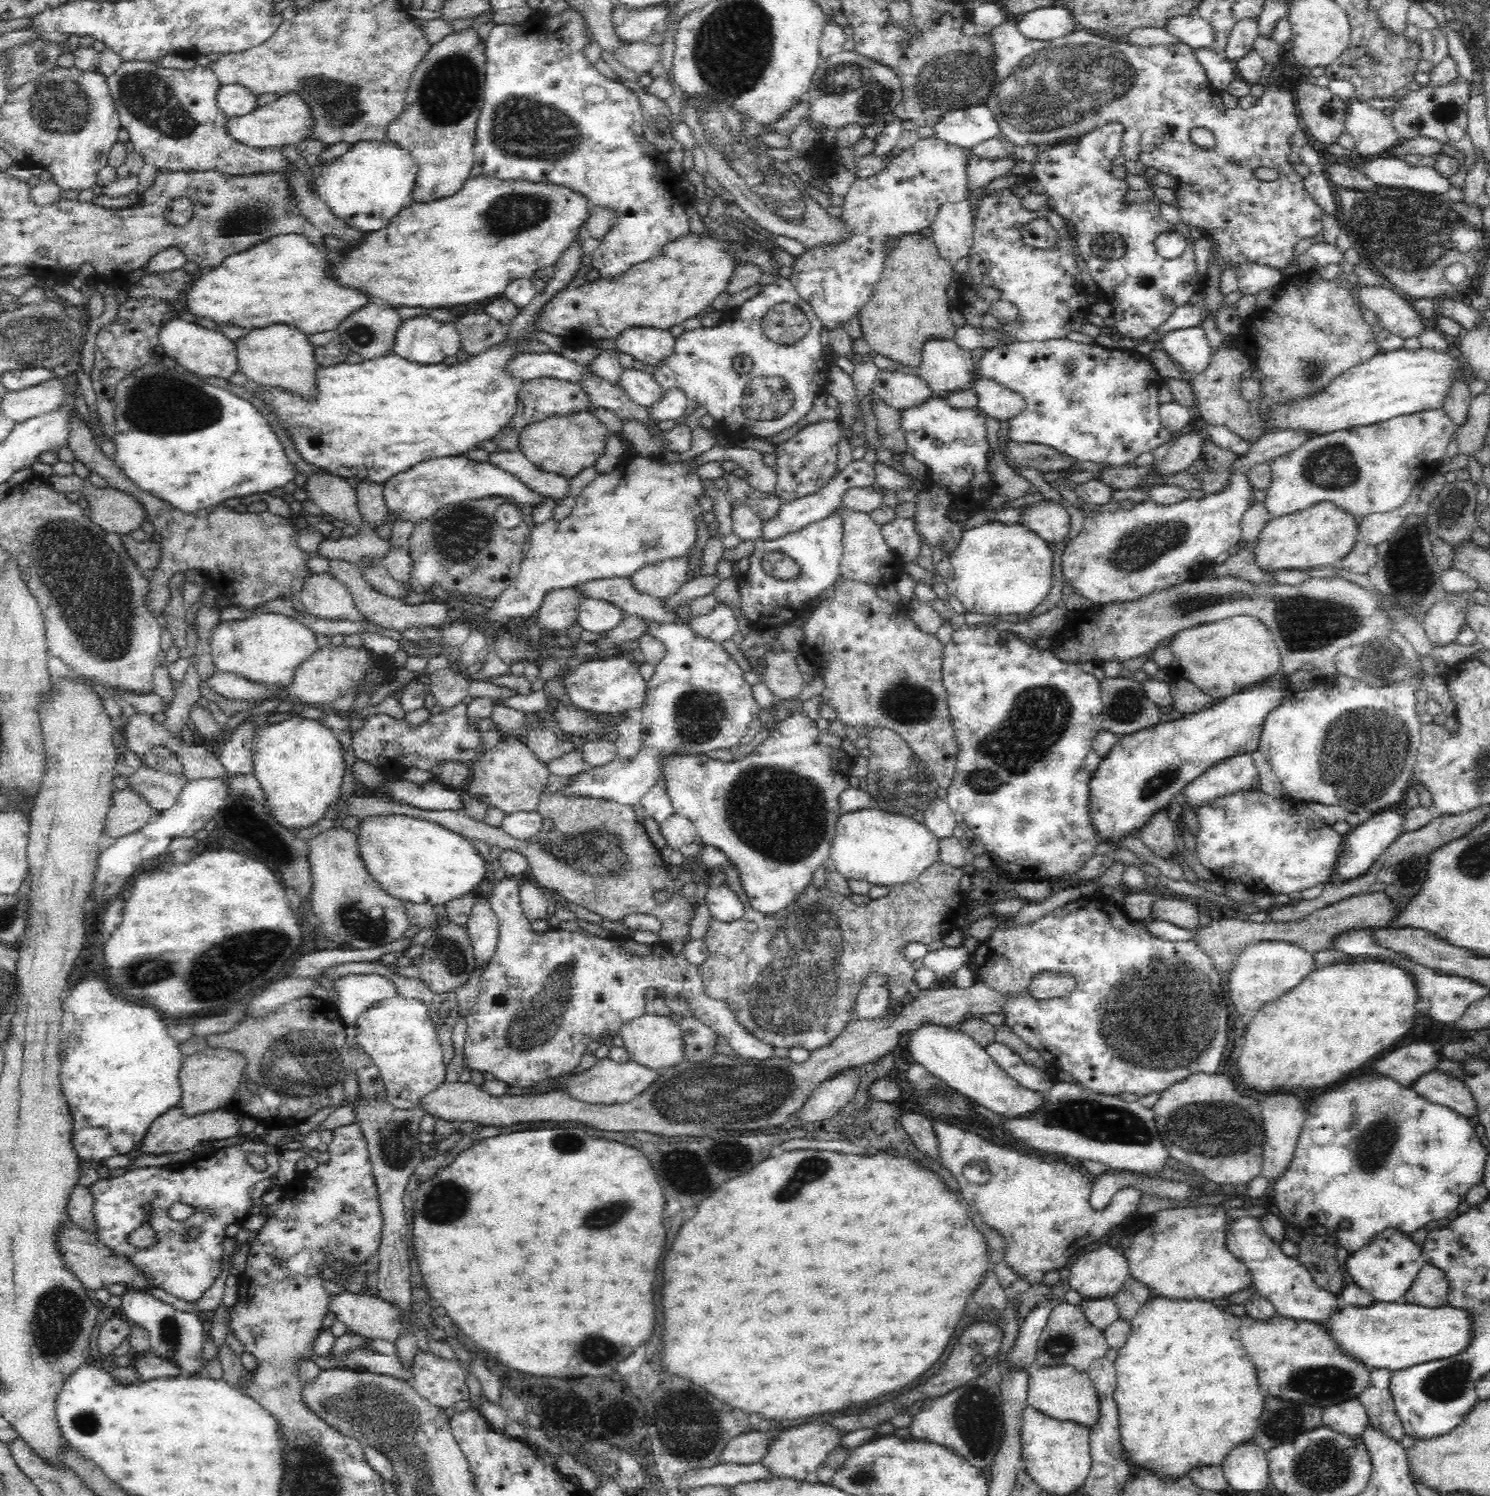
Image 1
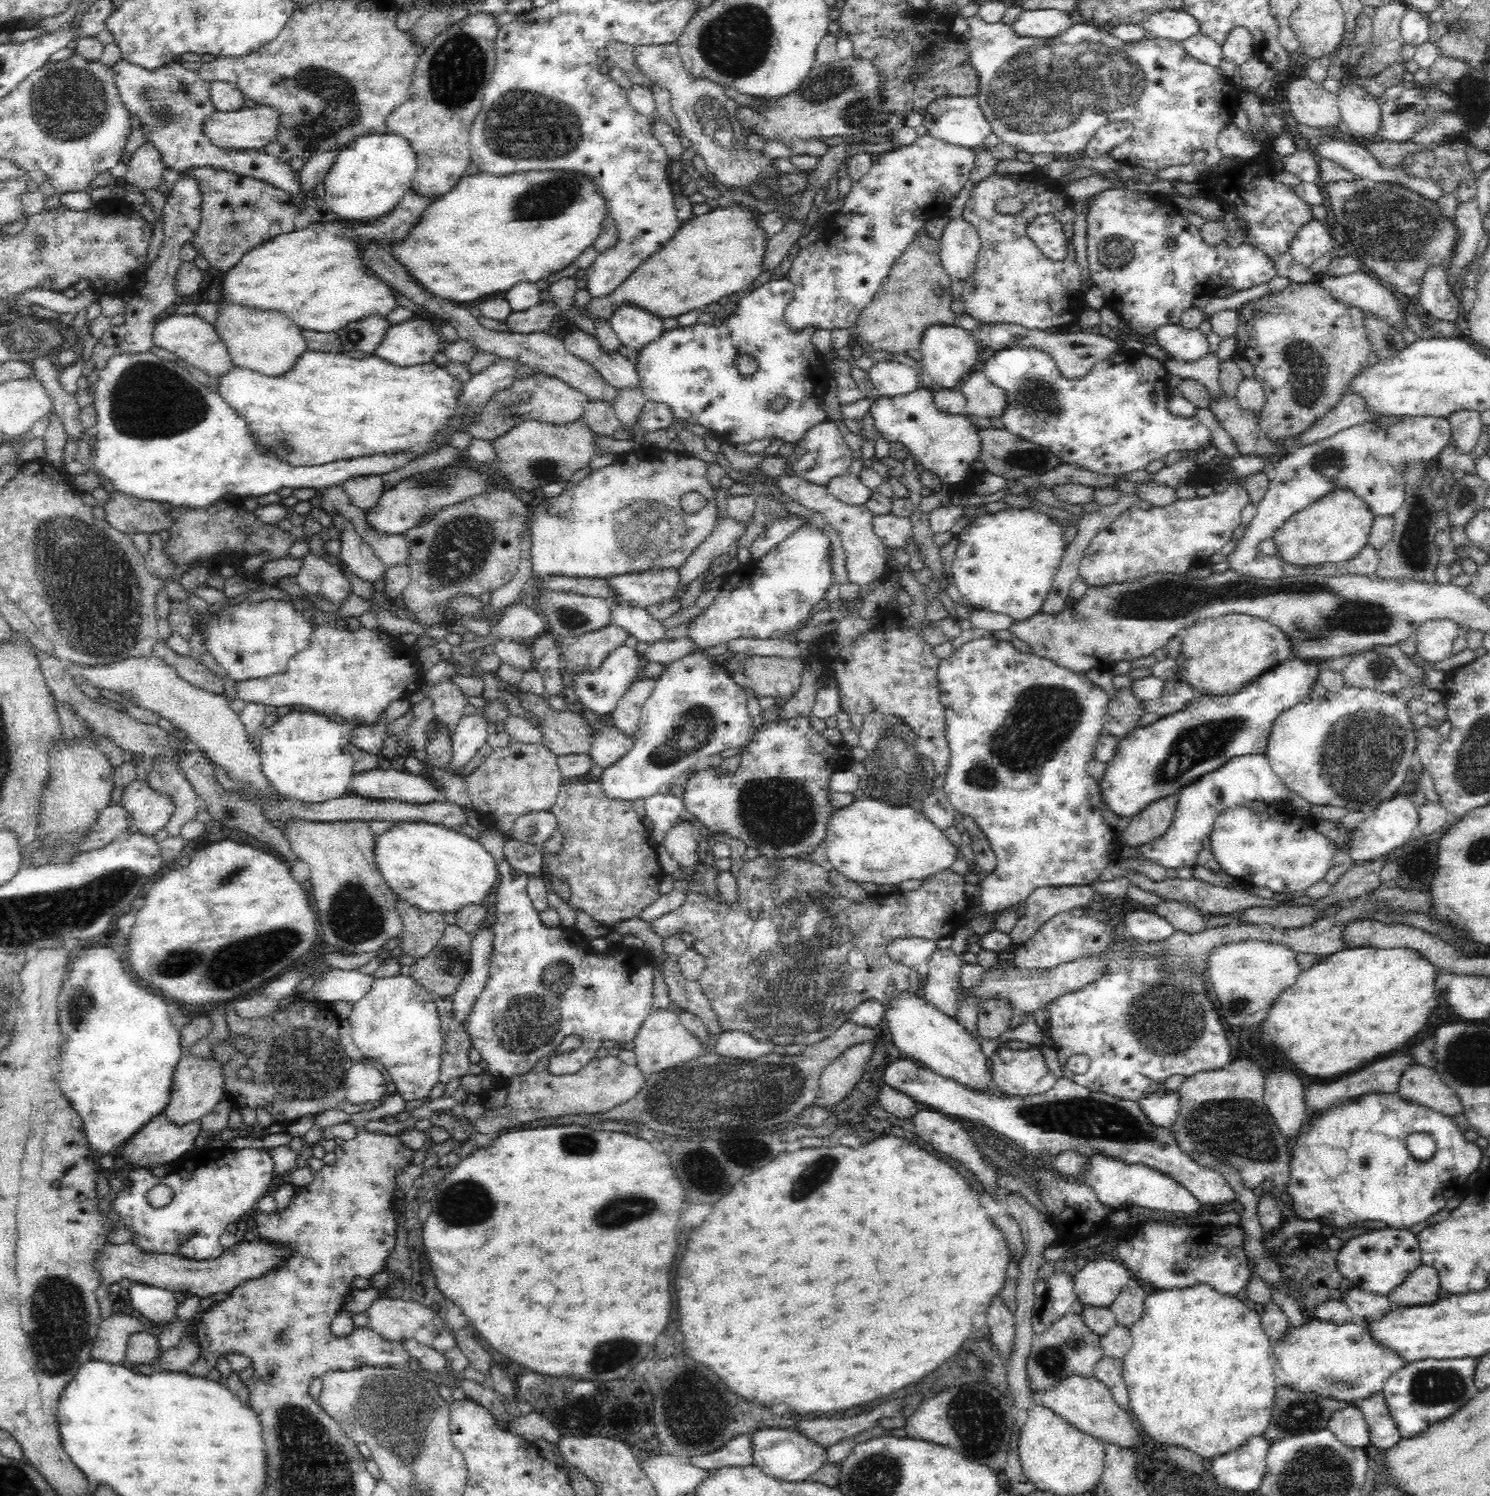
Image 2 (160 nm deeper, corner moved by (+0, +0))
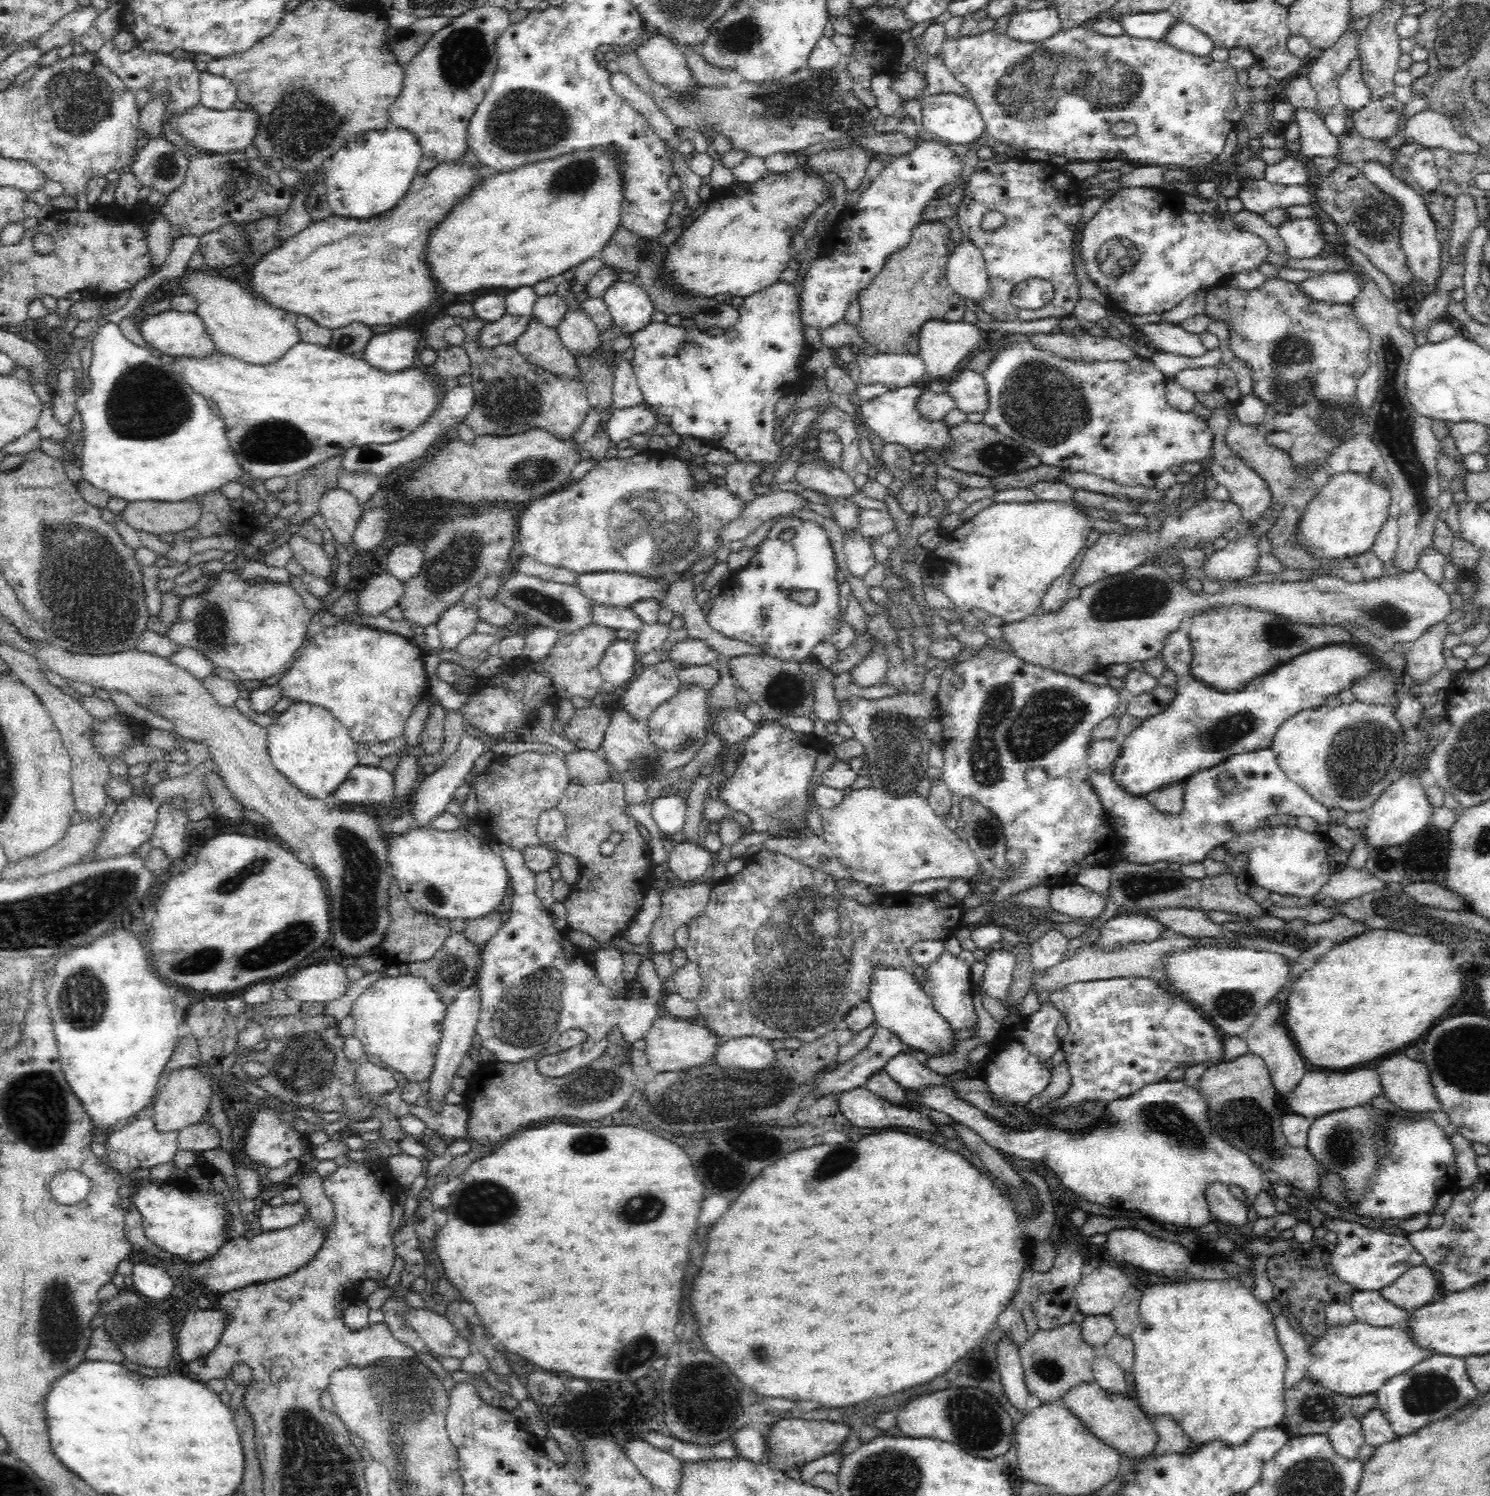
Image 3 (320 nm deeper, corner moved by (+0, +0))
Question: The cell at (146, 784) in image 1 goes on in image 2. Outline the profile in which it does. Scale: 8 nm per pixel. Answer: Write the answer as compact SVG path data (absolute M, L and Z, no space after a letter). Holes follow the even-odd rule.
M138 781L123 788L120 804L128 813L128 828L124 834L136 832L152 837L166 826L175 811L171 797L156 792L149 783Z

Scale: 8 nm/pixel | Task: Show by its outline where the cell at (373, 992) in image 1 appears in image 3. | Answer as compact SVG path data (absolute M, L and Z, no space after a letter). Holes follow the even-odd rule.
M330 962L308 966L288 980L285 991L289 999L300 1003L331 1002L341 998L348 990L345 968Z

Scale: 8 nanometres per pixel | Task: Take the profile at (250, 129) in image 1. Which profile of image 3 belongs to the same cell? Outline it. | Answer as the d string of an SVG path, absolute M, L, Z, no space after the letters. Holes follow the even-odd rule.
M198 104L176 116L174 122L174 128L186 144L202 151L211 151L215 156L225 156L232 151L244 151L251 144L258 130L259 117L256 112L236 110L234 107L226 111L216 111Z

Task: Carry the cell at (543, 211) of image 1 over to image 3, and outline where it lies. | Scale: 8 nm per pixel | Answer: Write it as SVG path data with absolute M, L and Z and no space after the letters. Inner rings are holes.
M602 150L574 151L570 154L560 155L554 159L540 160L539 163L524 164L516 170L496 173L492 178L480 180L473 186L467 197L461 198L457 205L448 213L443 221L430 232L428 240L428 262L432 266L432 274L446 292L452 294L468 294L474 290L488 290L488 288L517 289L523 286L532 287L546 279L559 280L563 272L572 267L599 256L604 246L610 242L614 233L621 225L621 201L624 196L624 183L621 182L621 171L617 170L617 163L604 154Z

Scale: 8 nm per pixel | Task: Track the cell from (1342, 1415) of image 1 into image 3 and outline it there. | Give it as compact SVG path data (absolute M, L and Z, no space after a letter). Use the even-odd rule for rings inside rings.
M1352 1416L1333 1422L1326 1434L1335 1454L1344 1459L1356 1460L1365 1444L1361 1422Z

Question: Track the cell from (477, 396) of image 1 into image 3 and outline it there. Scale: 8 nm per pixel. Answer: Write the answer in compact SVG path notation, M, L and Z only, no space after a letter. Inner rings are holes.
M302 341L270 364L246 364L216 350L200 359L174 357L171 368L190 388L216 404L220 416L224 416L232 452L240 456L239 464L262 482L277 477L292 478L353 447L395 443L423 425L438 404L436 382L416 367L385 373L372 368L363 358L354 359L348 353Z

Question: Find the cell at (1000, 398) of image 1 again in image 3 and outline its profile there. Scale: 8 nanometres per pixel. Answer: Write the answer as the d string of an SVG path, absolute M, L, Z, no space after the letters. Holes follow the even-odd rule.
M968 367L958 370L956 377L945 389L955 408L966 414L982 413L988 406L988 393L984 377Z

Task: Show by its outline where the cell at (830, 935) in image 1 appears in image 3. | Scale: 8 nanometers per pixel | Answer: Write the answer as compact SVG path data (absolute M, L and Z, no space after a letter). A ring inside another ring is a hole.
M763 850L754 853L746 860L744 869L735 875L730 875L725 884L712 889L704 915L687 924L690 937L684 951L688 957L688 963L699 967L700 979L702 979L701 992L695 1001L696 1014L703 1016L708 1029L726 1039L757 1036L761 1039L776 1040L776 1038L786 1039L792 1036L799 1038L801 1042L814 1042L828 1032L832 1032L844 1020L851 1008L867 1001L871 993L871 978L876 967L898 968L913 974L918 968L918 963L914 963L910 948L916 942L938 940L945 942L953 936L952 930L958 926L958 922L961 922L962 906L960 906L961 902L950 904L950 900L948 902L946 900L948 900L946 894L914 895L906 890L893 894L880 892L878 899L872 904L858 906L856 902L845 898L837 888L837 882L828 873L809 867L779 852Z

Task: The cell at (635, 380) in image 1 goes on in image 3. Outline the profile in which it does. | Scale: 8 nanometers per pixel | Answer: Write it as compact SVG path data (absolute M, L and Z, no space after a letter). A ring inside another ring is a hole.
M581 306L568 308L556 332L562 344L576 355L600 355L613 370L615 352L606 352L599 339L599 330L590 315Z

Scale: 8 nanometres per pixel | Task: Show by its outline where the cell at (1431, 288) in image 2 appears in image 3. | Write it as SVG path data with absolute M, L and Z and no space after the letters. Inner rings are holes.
M1368 160L1368 163L1363 165L1362 171L1365 177L1376 185L1384 195L1397 201L1403 211L1402 247L1404 255L1407 257L1408 268L1422 284L1426 284L1426 286L1436 285L1436 276L1440 274L1441 252L1436 239L1435 222L1428 212L1427 204L1413 188L1398 180L1390 167L1378 163L1377 160Z

